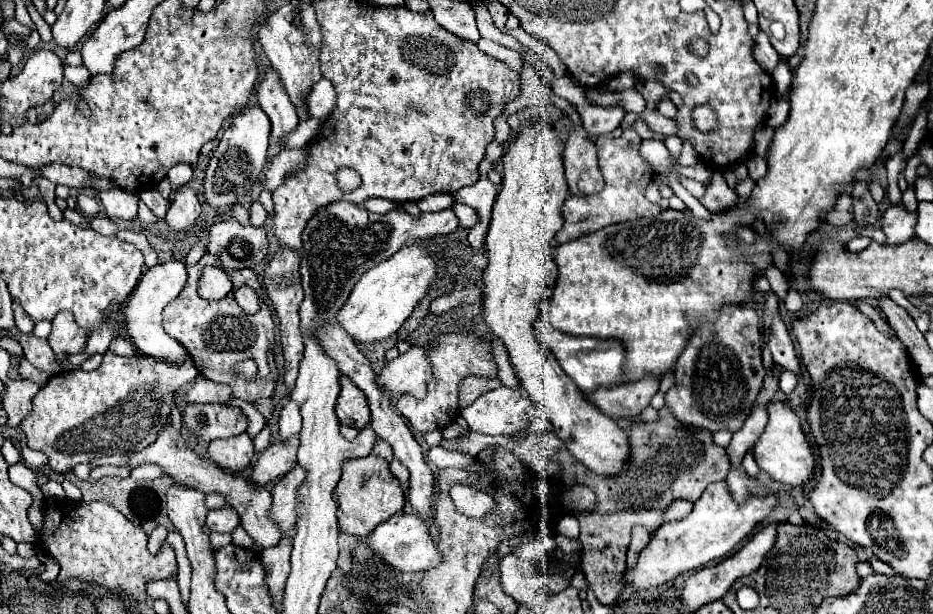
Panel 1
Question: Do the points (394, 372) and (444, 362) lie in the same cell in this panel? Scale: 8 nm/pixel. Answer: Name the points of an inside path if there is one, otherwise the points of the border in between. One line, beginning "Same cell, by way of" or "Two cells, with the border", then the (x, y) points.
Two cells, with the border (401, 394), (410, 393), (416, 398), (424, 398), (427, 385), (434, 377), (434, 365), (431, 363), (429, 356), (429, 350), (432, 345)

